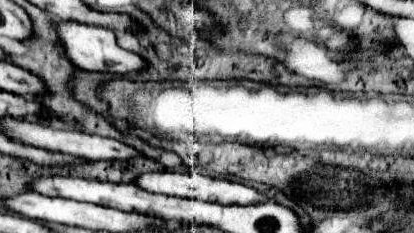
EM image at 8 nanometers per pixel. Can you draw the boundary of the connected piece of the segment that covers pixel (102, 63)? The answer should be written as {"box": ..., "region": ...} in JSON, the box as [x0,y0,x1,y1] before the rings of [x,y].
{"box":[57,21,147,75],"region":[[[59,21],[57,25],[61,43],[65,47],[67,57],[77,65],[79,69],[85,71],[109,71],[109,73],[119,73],[119,75],[129,75],[129,73],[141,73],[147,69],[145,57],[139,53],[133,53],[129,49],[123,49],[117,45],[117,37],[111,29],[103,27],[93,27],[93,25],[81,25],[75,21]]]}

